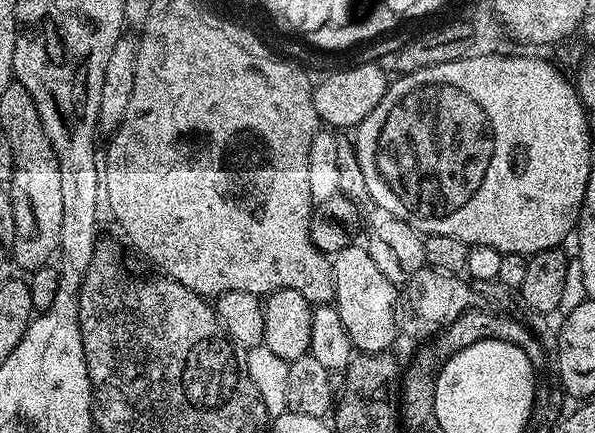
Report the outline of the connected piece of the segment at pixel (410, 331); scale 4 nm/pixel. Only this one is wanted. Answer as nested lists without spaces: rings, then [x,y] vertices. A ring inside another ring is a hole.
[[[426,267],[418,269],[398,290],[395,313],[397,335],[391,348],[392,354],[405,361],[411,360],[427,339],[442,334],[457,317],[474,308],[478,301],[470,287],[473,288],[470,282],[458,274]]]

